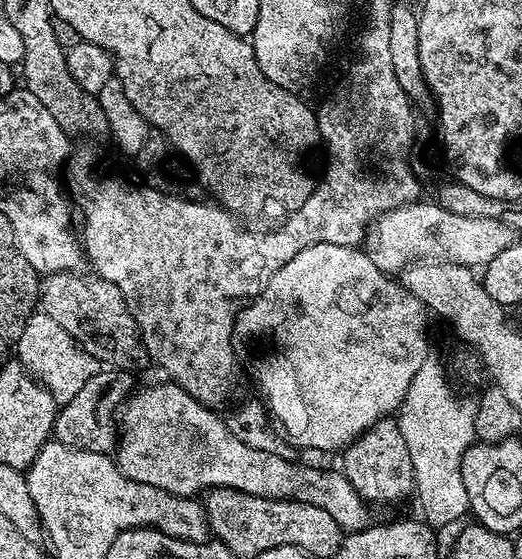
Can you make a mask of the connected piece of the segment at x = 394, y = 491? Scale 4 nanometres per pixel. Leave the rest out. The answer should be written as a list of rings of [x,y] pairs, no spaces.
[[[388,416],[372,424],[363,435],[351,442],[341,455],[343,455],[341,472],[368,504],[399,502],[413,494],[416,489],[413,460],[409,460],[405,436],[401,436],[401,428],[394,417]]]

